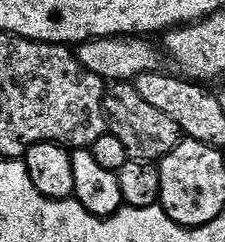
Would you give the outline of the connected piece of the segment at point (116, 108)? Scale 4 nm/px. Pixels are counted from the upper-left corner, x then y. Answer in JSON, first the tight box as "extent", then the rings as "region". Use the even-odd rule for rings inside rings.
{"extent":[105,82,179,163],"region":[[[118,82],[110,85],[105,91],[105,125],[108,133],[120,140],[123,148],[127,148],[127,156],[135,162],[160,163],[169,155],[179,141],[178,119],[168,118],[162,110],[147,104],[143,96],[139,96],[136,85]]]}

